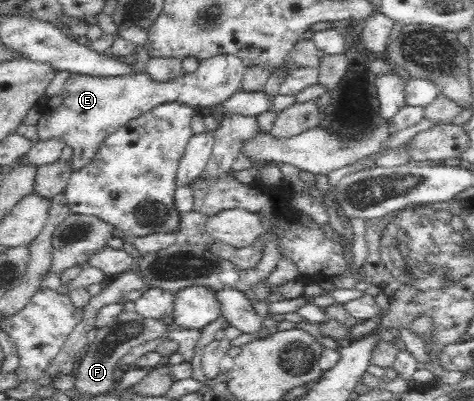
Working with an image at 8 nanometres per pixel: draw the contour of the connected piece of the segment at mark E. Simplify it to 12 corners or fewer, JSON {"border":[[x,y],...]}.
{"border":[[236,56],[162,84],[146,72],[72,73],[46,102],[38,138],[72,148],[72,170],[104,139],[171,101],[214,107],[241,91]]}

